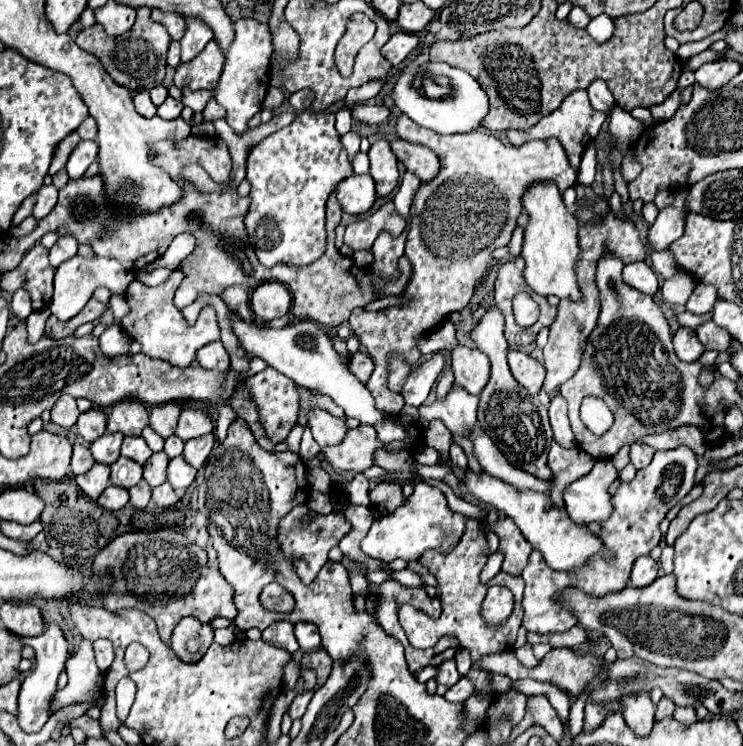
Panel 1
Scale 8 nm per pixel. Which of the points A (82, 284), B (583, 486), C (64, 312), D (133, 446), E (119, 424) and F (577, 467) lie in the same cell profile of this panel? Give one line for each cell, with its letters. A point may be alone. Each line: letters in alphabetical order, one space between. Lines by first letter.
A C
B
D
E
F

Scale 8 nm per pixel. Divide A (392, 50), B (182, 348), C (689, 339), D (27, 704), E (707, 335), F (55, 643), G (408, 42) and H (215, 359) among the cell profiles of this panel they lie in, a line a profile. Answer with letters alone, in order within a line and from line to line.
A G
B
C
D F
E
H

